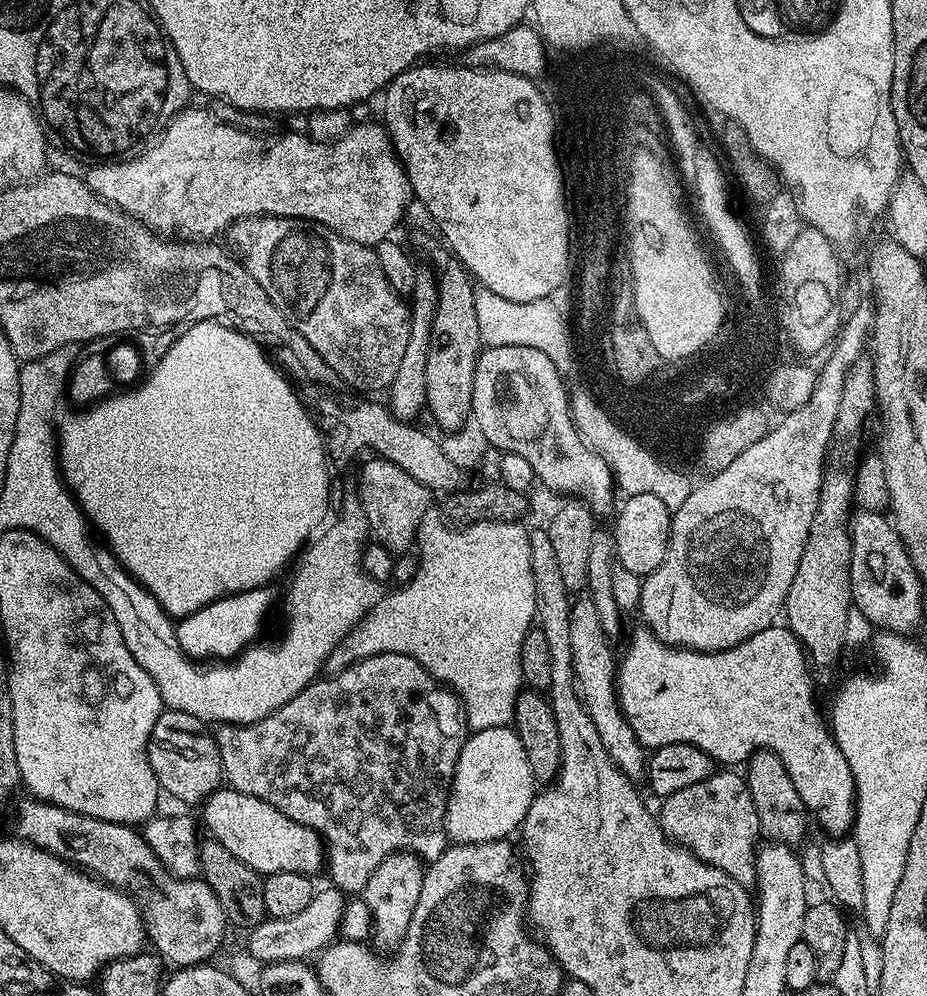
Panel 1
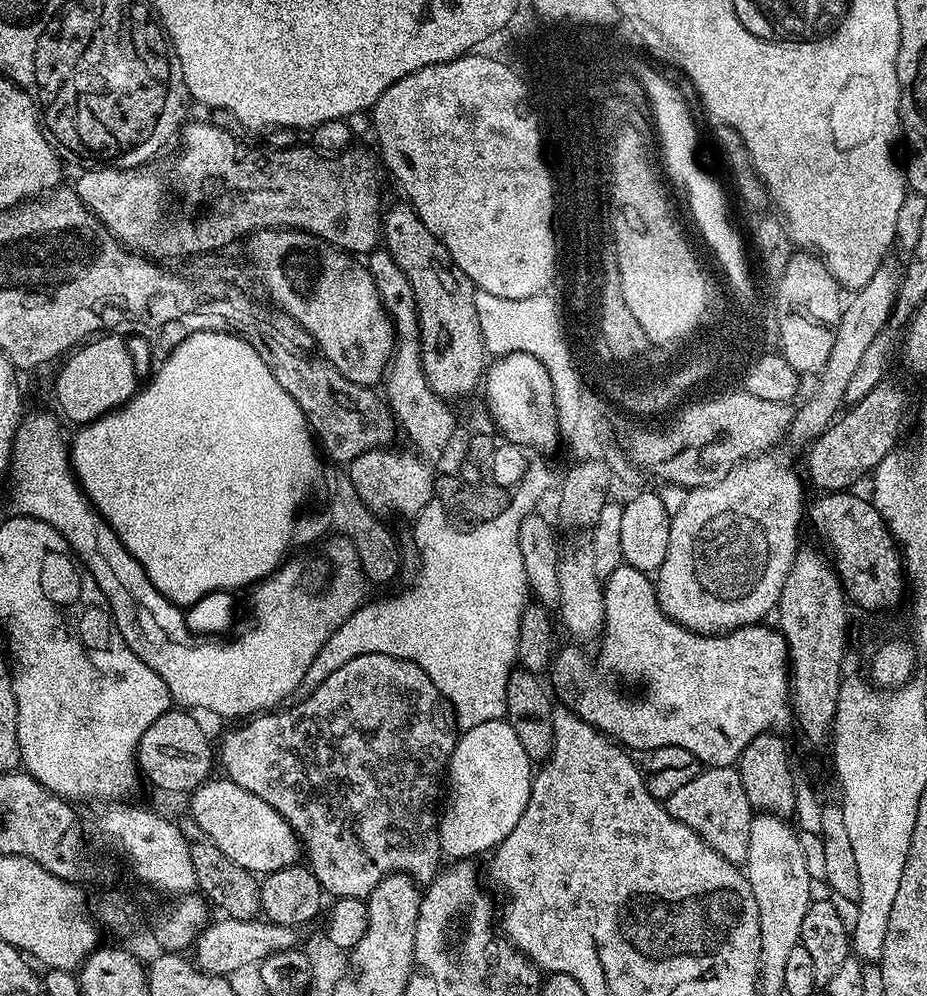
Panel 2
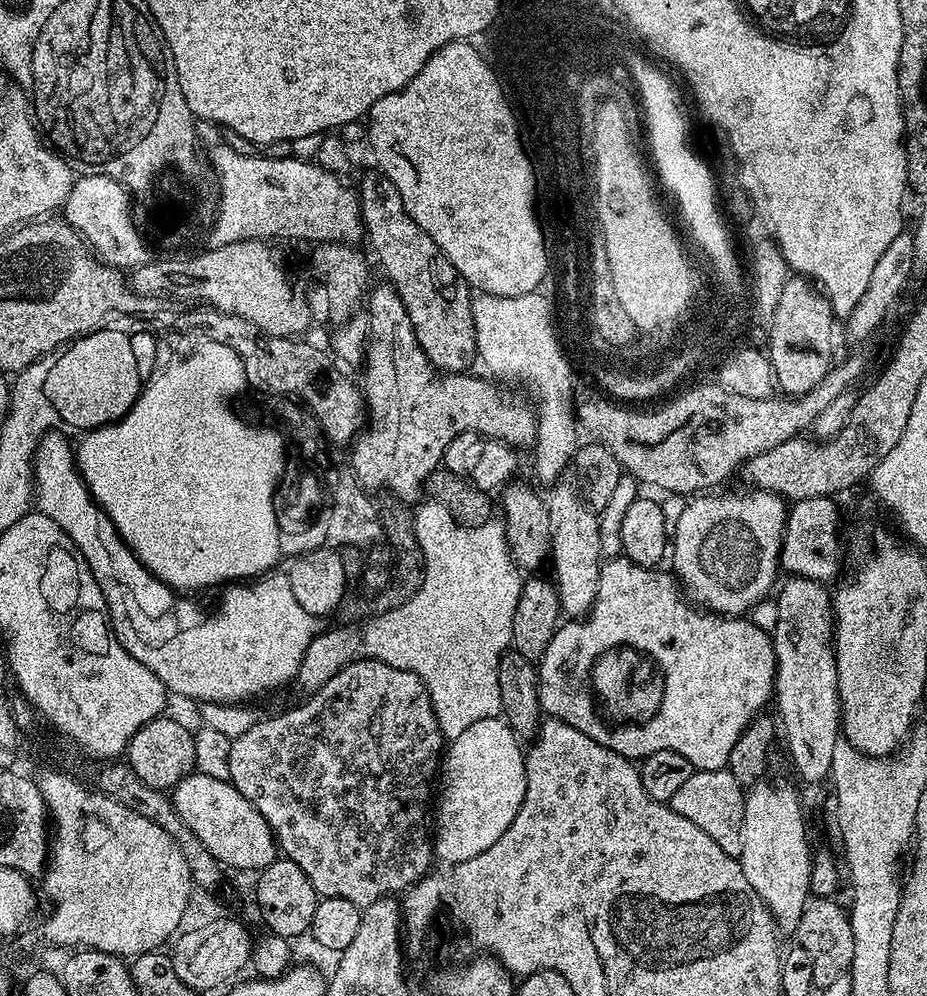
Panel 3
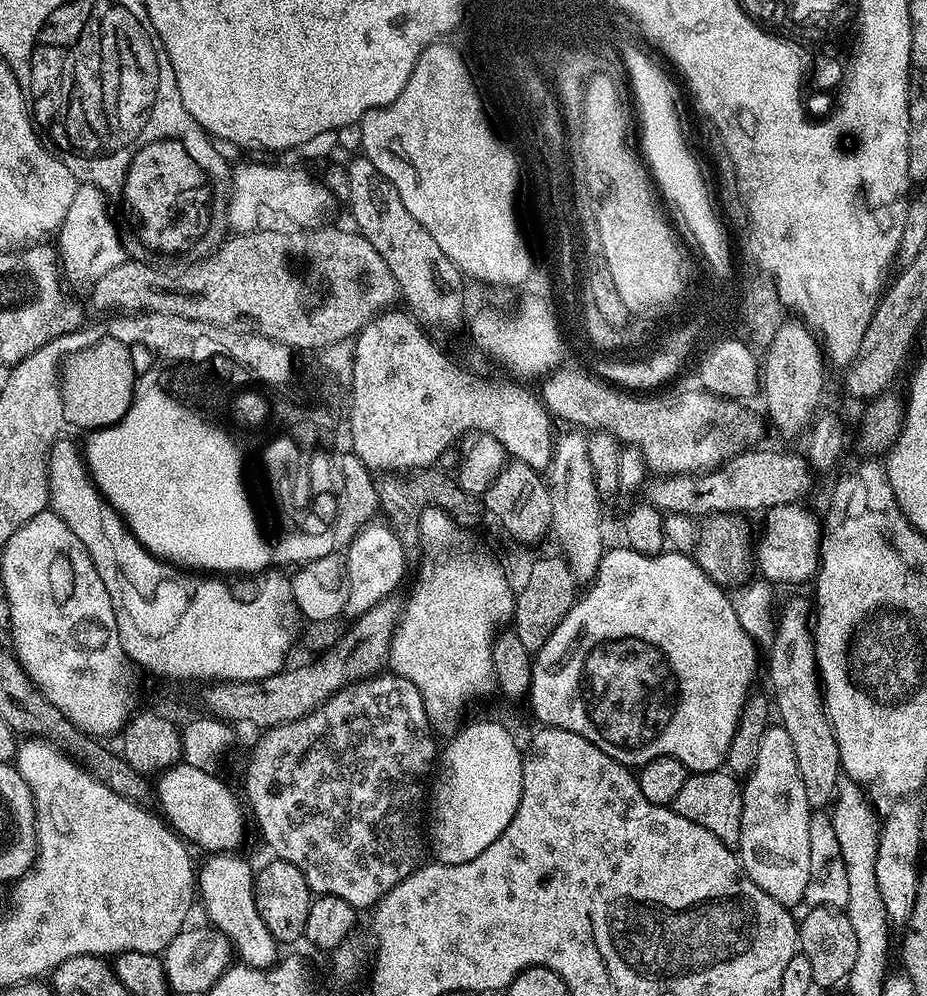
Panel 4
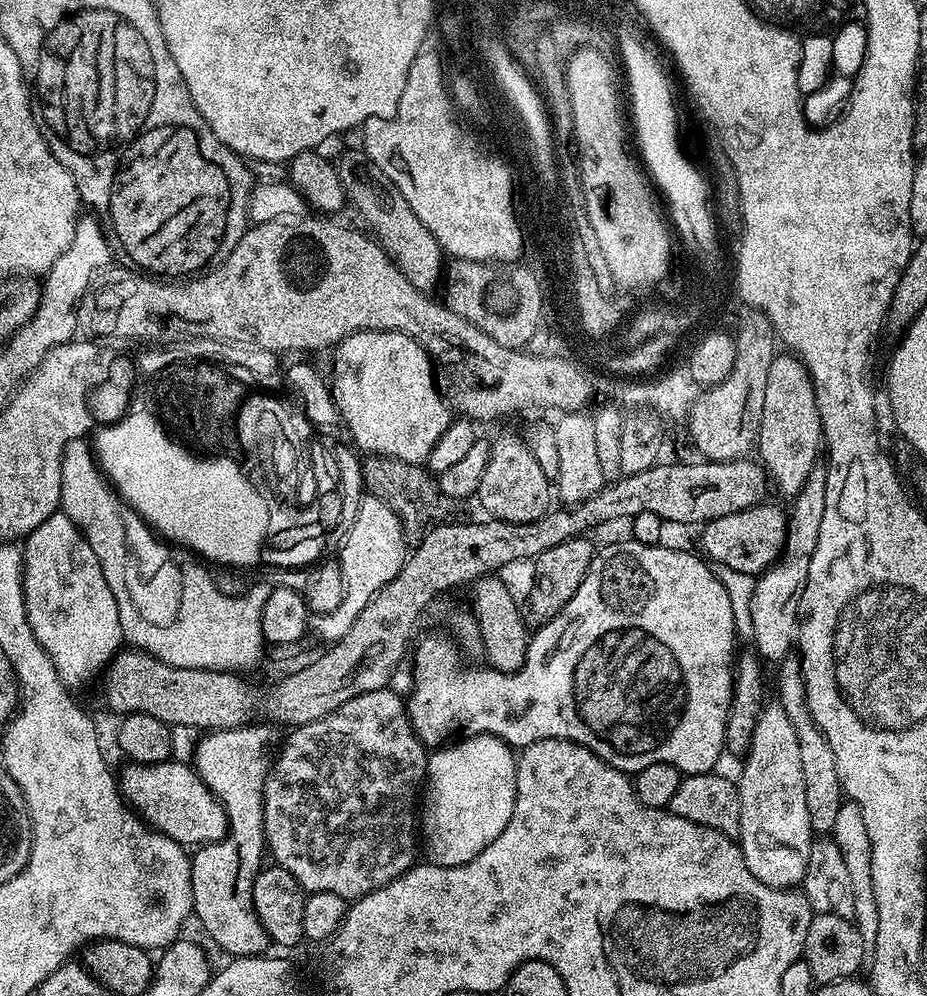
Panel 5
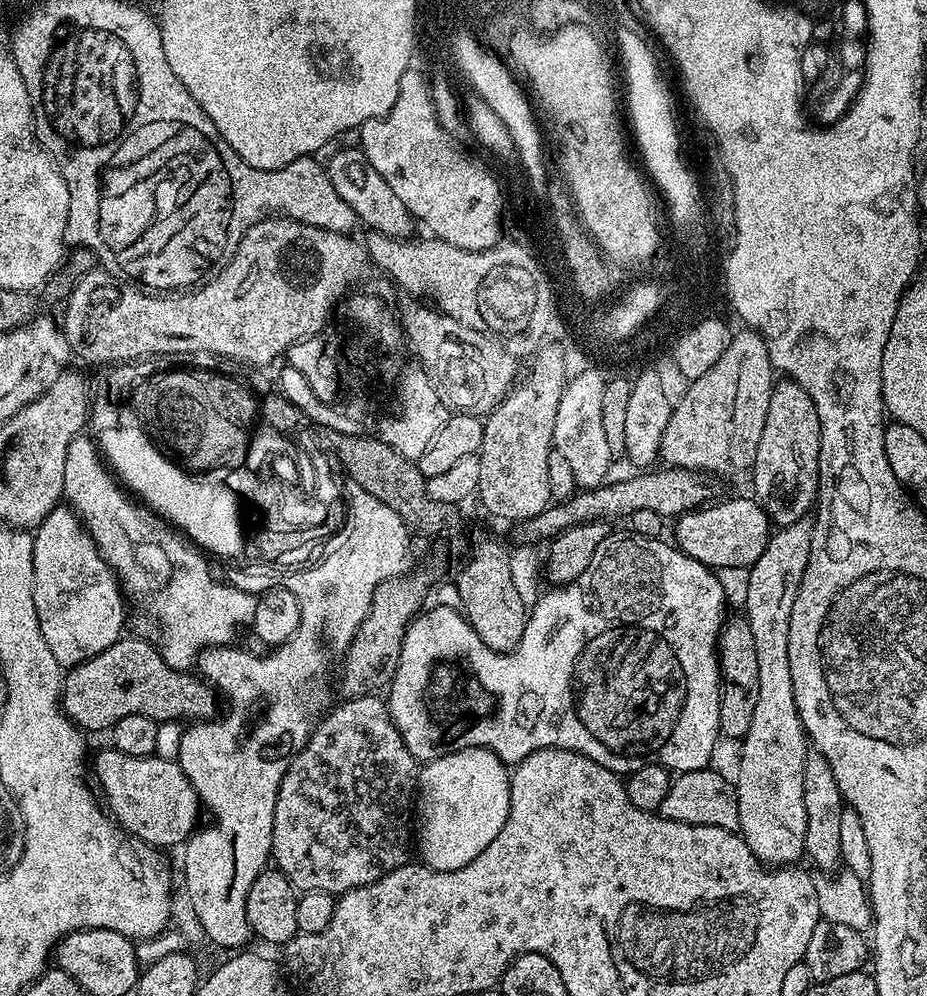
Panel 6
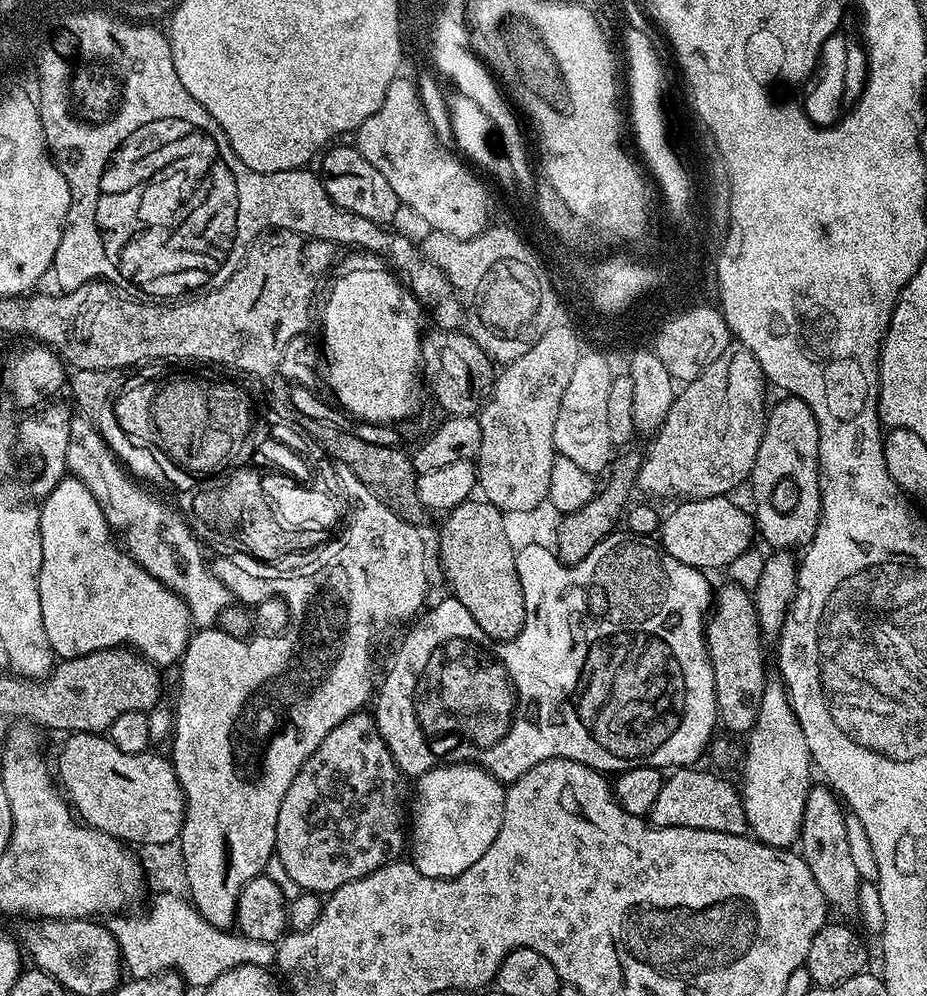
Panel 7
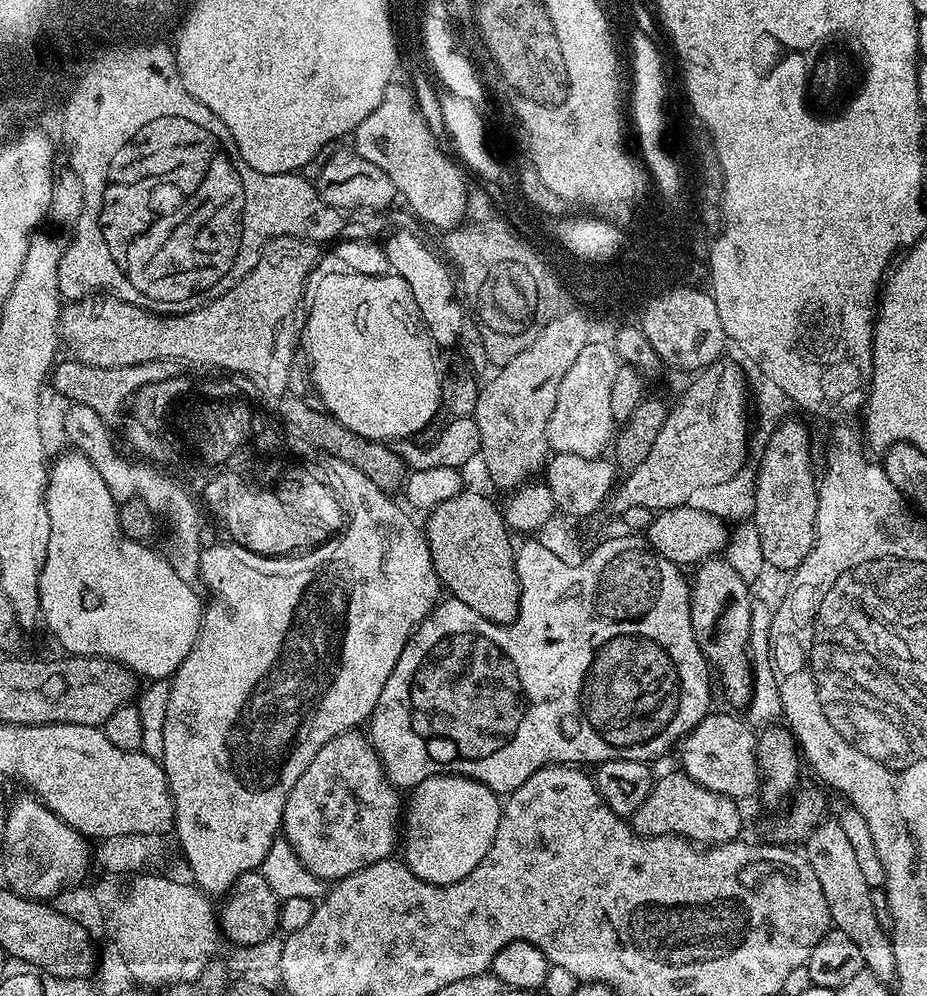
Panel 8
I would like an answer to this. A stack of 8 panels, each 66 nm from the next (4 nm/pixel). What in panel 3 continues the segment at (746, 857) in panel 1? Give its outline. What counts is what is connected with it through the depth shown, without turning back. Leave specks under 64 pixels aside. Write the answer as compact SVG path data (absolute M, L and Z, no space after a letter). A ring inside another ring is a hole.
M722 768L705 772L696 770L674 793L670 806L678 814L682 814L682 818L690 818L690 822L694 822L698 830L706 830L706 834L710 834L710 838L714 838L714 842L718 842L718 846L722 846L726 854L739 858L743 852L745 795L745 785L740 783L740 779L733 772Z

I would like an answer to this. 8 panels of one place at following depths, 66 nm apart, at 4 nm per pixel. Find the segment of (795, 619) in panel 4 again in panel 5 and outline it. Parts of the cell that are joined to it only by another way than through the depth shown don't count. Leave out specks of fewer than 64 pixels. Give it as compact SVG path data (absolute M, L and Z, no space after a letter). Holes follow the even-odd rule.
M799 659L781 660L778 669L780 669L780 673L776 676L776 684L780 690L778 701L793 723L798 736L799 759L802 762L803 781L806 786L806 807L807 813L810 814L810 826L813 833L828 834L831 833L834 821L838 819L838 810L842 803L842 789L838 778L838 766L834 762L834 750L830 750L830 742L826 742L822 730L818 730L818 726L812 720L806 702L806 686Z

